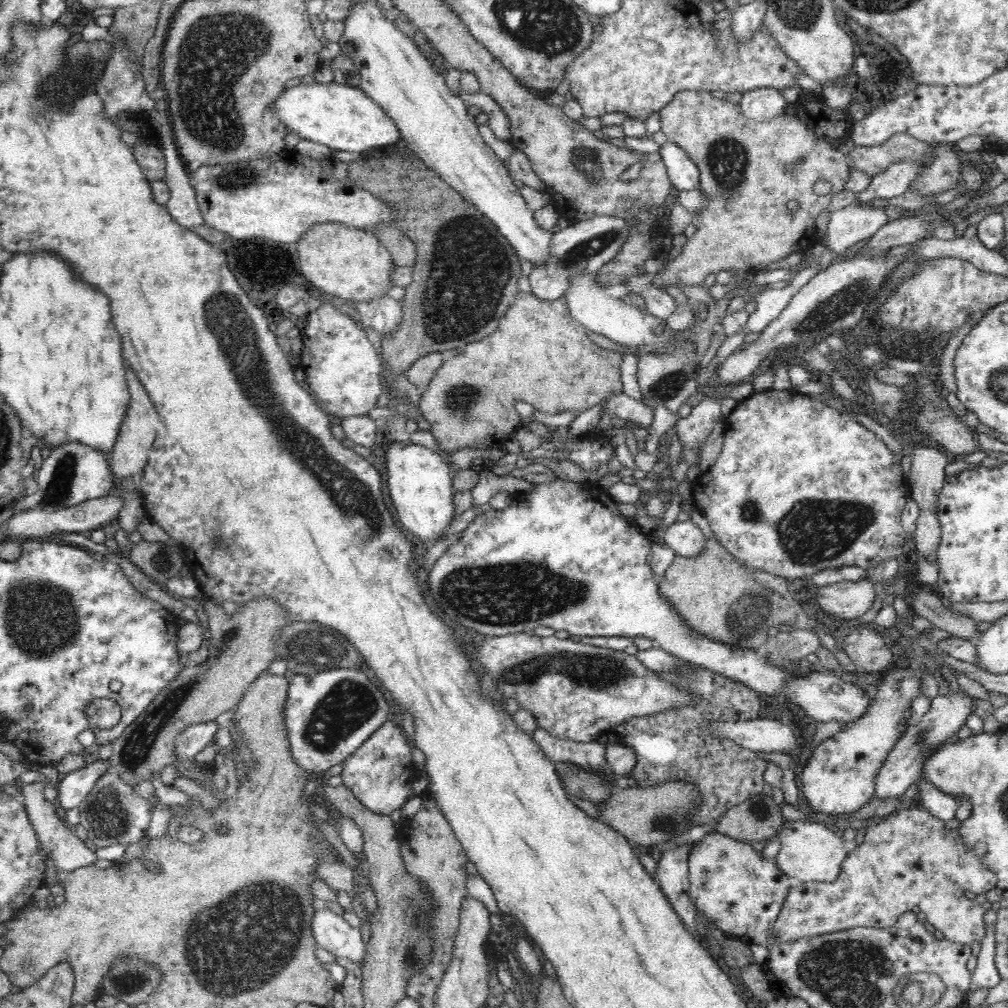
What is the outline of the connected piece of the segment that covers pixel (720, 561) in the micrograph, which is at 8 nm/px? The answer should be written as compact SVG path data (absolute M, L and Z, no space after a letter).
M707 538L706 547L696 556L673 554L673 562L660 582L660 592L696 632L718 642L740 648L760 649L769 639L769 628L788 624L794 629L812 633L819 631L834 636L832 627L816 621L800 602L791 596L782 596L757 582L746 565L720 545L716 538Z

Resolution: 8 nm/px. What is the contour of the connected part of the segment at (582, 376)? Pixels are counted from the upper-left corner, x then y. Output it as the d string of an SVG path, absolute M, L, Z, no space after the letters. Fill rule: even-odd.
M519 291L514 302L507 308L508 312L502 316L500 326L494 334L489 334L480 340L466 345L458 355L453 356L450 360L443 362L442 366L434 374L434 378L428 384L428 390L421 394L418 404L419 413L430 425L429 431L436 439L437 448L440 449L440 457L444 459L446 453L461 450L461 448L497 448L503 450L506 442L511 438L513 433L516 433L522 426L522 418L516 412L516 400L528 402L532 404L536 411L544 414L556 415L561 412L572 412L576 416L580 416L581 412L585 412L598 404L602 404L606 398L613 396L613 394L620 394L623 392L622 379L620 378L620 369L624 355L628 352L627 349L621 348L620 351L605 350L598 348L596 343L588 338L588 329L578 320L576 320L568 308L568 303L565 296L560 296L556 300L542 300L532 292Z

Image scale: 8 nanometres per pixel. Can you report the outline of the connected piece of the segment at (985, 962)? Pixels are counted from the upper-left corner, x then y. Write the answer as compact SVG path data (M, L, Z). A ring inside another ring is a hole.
M991 909L984 913L987 934L981 943L980 956L978 956L974 973L971 975L970 990L972 991L978 988L992 988L1001 980L996 961L994 961L996 951L994 926L997 918L997 913Z

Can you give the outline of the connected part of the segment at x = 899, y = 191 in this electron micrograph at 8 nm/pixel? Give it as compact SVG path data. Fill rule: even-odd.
M902 161L879 172L870 180L866 191L856 194L857 204L877 205L885 200L903 195L910 186L910 180L918 174L916 161Z

